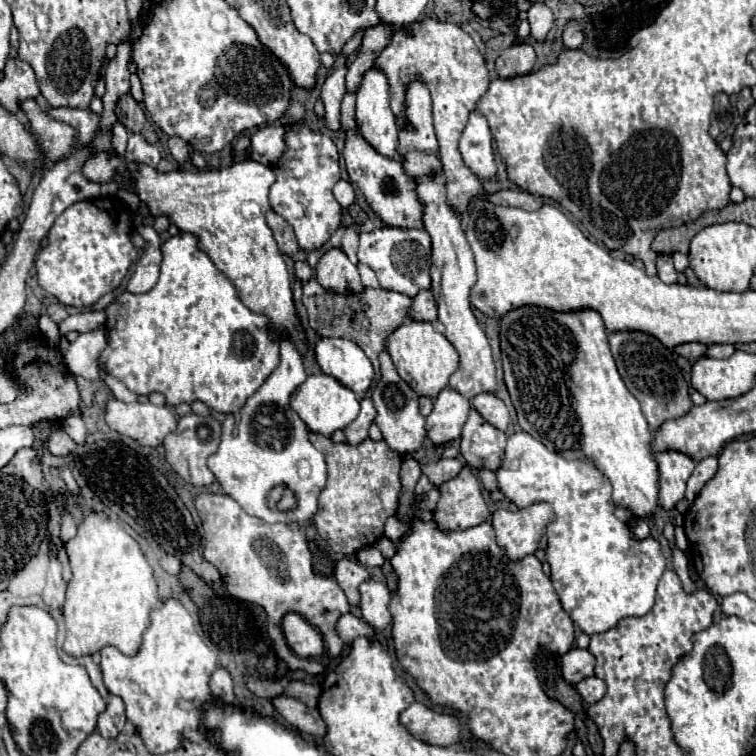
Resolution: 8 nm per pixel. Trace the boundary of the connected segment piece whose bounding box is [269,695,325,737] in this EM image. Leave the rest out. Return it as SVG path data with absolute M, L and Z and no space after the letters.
M275 695L269 701L285 717L285 721L291 723L293 727L297 727L299 731L319 735L319 737L325 735L325 723L319 717L317 709L311 709L305 703L301 703L297 699L291 699L287 695Z

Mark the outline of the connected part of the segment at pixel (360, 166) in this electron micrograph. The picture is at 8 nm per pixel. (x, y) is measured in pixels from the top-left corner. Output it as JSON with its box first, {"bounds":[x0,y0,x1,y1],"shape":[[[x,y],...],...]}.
{"bounds":[341,93,423,229],"shape":[[[345,93],[341,101],[341,125],[347,131],[347,143],[343,149],[345,167],[349,173],[349,179],[359,185],[363,195],[367,197],[371,209],[383,219],[383,223],[391,227],[415,227],[423,229],[423,205],[417,201],[415,195],[415,183],[409,179],[401,167],[399,161],[393,161],[391,157],[381,157],[357,131],[355,123],[355,93]]]}

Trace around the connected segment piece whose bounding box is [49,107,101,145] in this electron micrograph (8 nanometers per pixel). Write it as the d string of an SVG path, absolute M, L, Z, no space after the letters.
M63 107L63 109L51 109L49 113L51 113L51 117L61 119L61 121L69 123L71 127L75 127L79 131L79 143L81 145L91 143L97 137L97 131L101 129L99 115L95 115L89 109L69 109L69 107Z

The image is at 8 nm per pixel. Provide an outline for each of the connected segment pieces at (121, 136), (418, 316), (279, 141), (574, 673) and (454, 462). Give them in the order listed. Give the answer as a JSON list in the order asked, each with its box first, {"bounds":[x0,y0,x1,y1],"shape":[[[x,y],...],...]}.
[{"bounds":[111,123,127,157],"shape":[[[113,123],[113,137],[111,137],[111,143],[113,143],[113,149],[117,151],[120,157],[125,157],[125,147],[127,147],[127,131],[123,131],[121,123]]]},{"bounds":[413,291,437,323],"shape":[[[421,291],[417,293],[417,297],[413,297],[413,317],[415,321],[429,321],[435,323],[437,321],[437,309],[435,309],[435,299],[431,295],[431,291]]]},{"bounds":[249,125,291,165],"shape":[[[285,125],[261,127],[251,137],[249,157],[263,165],[275,165],[281,159],[281,153],[285,151],[285,135],[289,129],[291,127],[285,127]]]},{"bounds":[561,647,595,685],"shape":[[[573,647],[561,657],[563,679],[569,685],[577,685],[577,681],[583,681],[585,677],[591,677],[593,667],[595,667],[595,657],[587,649]]]},{"bounds":[420,459,465,485],"shape":[[[439,459],[435,463],[420,464],[421,470],[433,485],[443,485],[445,481],[459,475],[459,471],[465,467],[459,459]]]}]

